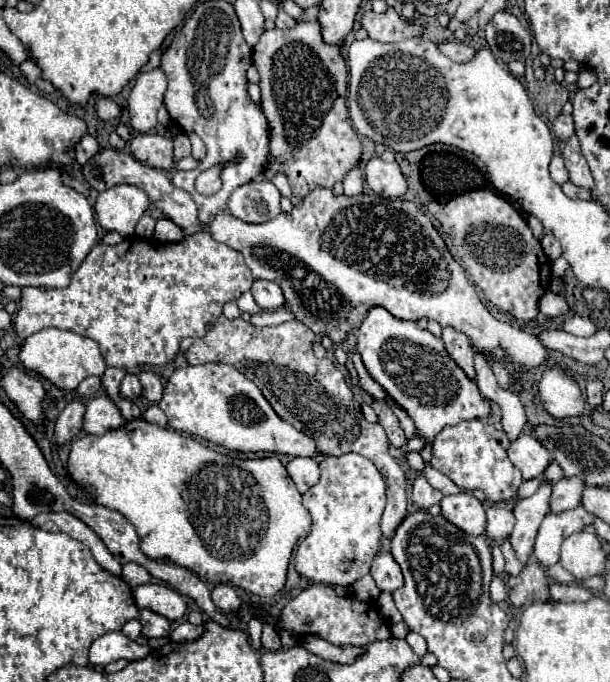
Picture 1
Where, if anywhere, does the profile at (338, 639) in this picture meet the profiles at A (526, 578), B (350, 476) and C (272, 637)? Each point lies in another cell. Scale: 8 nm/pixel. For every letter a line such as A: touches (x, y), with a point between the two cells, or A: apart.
A: apart
B: touches (323, 583)
C: touches (279, 636)

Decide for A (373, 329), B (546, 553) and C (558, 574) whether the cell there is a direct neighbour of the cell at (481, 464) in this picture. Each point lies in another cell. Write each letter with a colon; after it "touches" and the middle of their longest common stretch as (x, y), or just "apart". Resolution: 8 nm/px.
A: touches (455, 425)
B: apart
C: apart

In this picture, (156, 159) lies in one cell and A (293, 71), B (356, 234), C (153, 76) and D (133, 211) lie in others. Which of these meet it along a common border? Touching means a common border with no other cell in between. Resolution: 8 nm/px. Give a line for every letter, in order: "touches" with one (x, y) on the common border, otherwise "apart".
A: apart
B: touches (145, 163)
C: touches (147, 131)
D: apart

